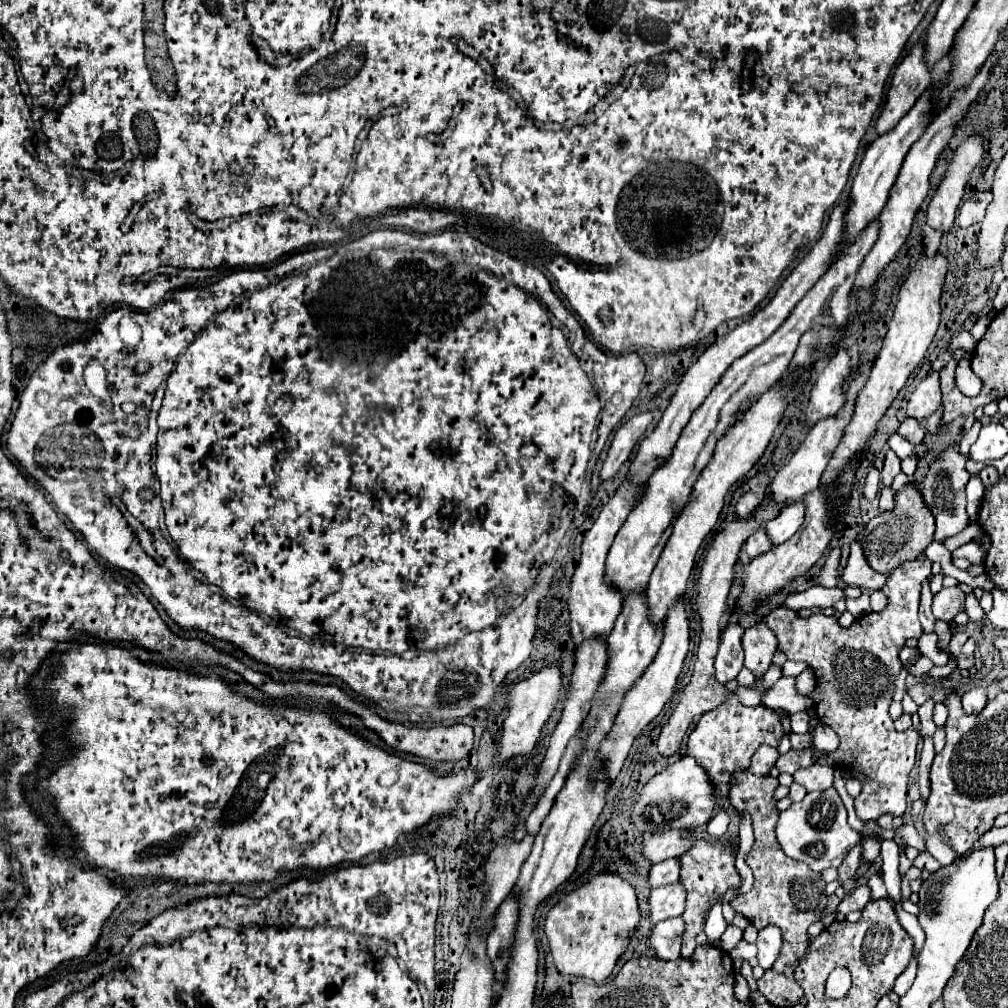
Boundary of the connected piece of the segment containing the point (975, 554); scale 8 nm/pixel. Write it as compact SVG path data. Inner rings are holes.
M972 541L972 543L966 543L966 545L962 545L962 547L953 551L952 558L953 557L963 557L971 561L973 565L982 565L985 559L985 552L982 551L976 541Z

